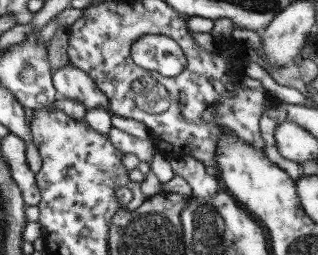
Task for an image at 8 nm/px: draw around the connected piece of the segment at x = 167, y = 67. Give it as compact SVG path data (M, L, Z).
M154 34L142 41L137 39L131 45L131 55L137 66L165 77L179 75L188 64L177 41L167 35L158 37Z

